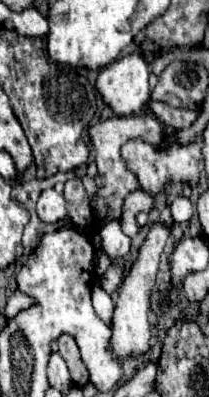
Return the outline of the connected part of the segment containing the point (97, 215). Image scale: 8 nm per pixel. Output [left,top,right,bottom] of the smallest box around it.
[89,115,165,229]

